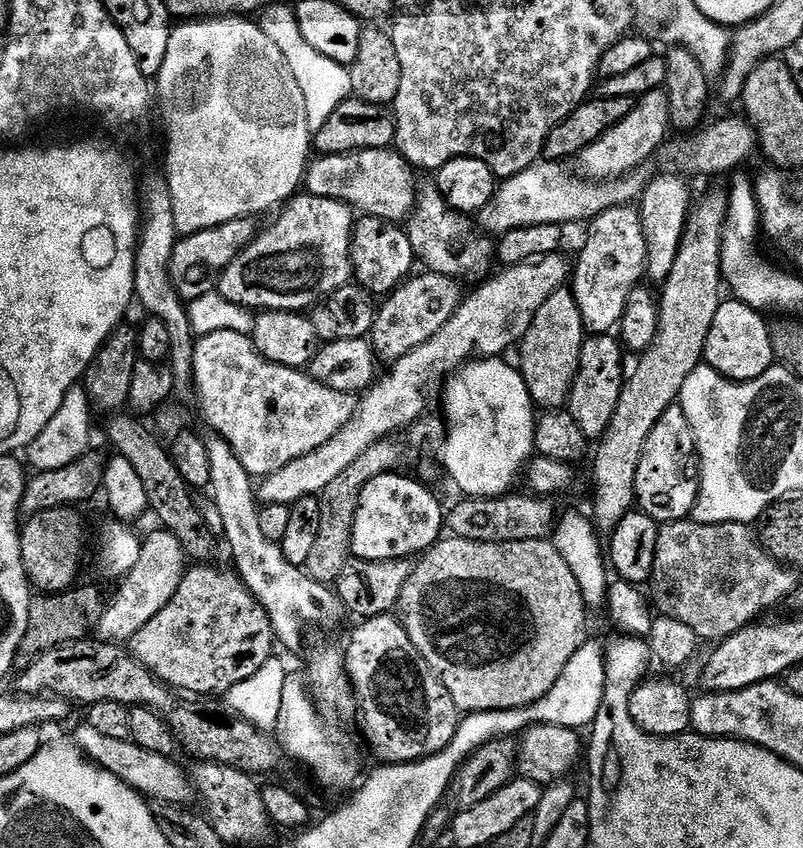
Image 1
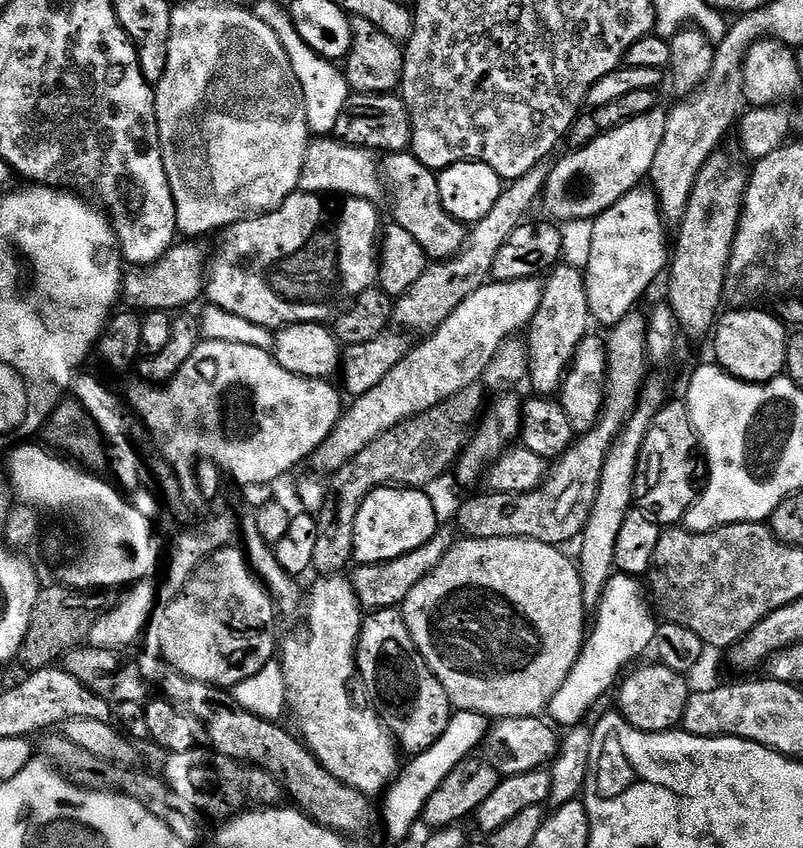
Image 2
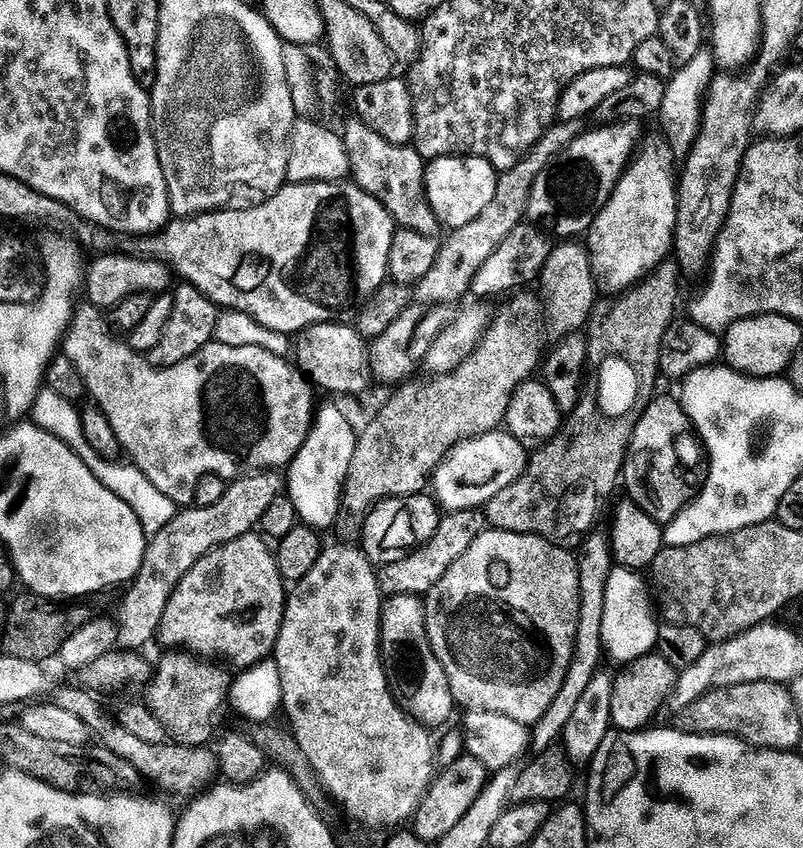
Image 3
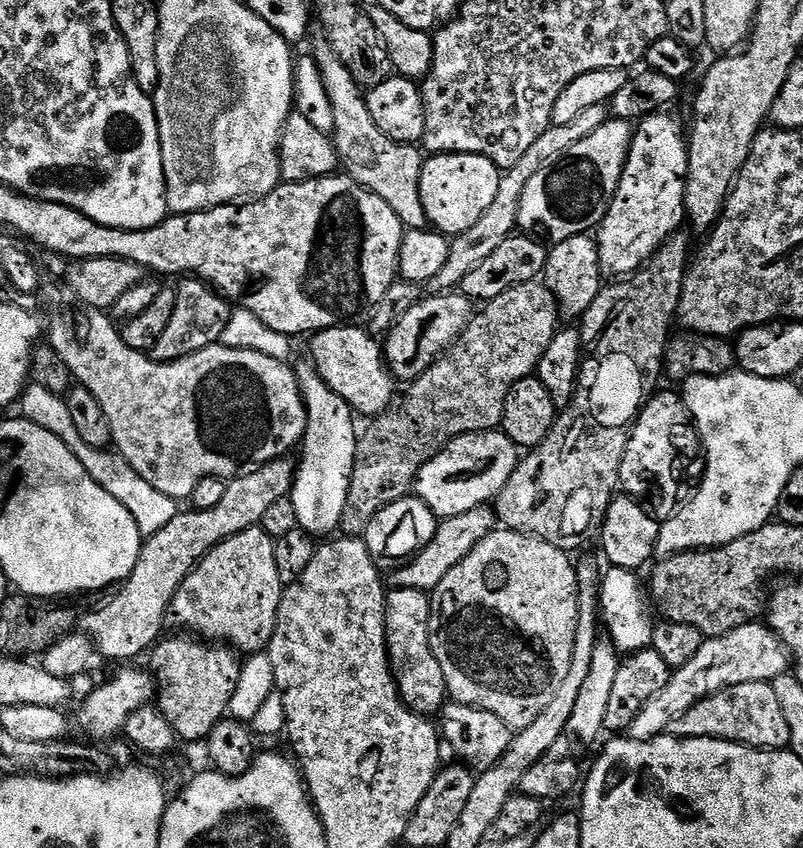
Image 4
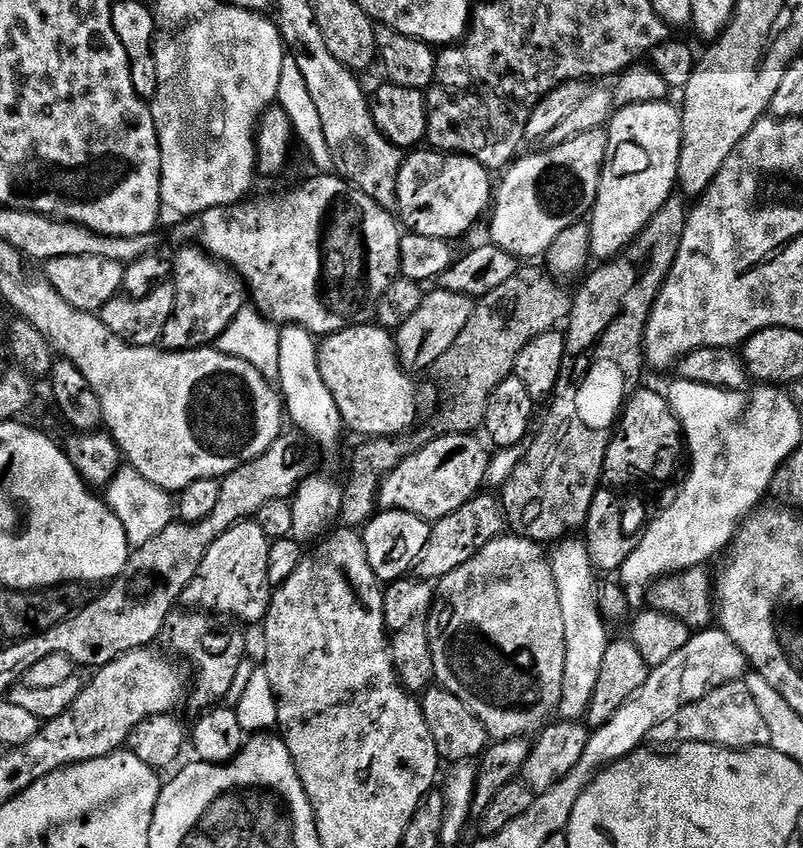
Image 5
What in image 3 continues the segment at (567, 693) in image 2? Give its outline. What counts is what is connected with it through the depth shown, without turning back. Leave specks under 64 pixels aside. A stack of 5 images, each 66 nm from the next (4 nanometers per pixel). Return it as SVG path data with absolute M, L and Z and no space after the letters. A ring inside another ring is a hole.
M613 567L606 584L605 610L602 619L601 642L607 659L619 666L627 666L642 659L659 645L661 625L656 625L658 612L650 584L639 571L631 568Z

